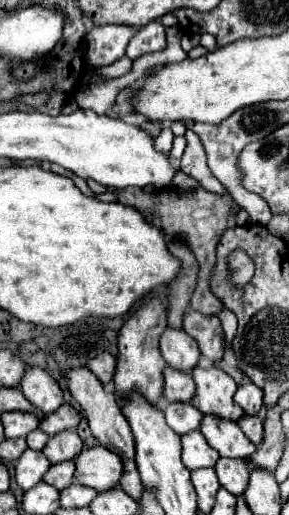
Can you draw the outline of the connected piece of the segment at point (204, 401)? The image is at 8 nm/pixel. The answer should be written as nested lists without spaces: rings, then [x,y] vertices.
[[[211,366],[193,370],[193,380],[197,384],[197,392],[193,398],[193,406],[205,414],[215,414],[223,420],[237,422],[245,412],[241,406],[233,402],[233,394],[237,390],[235,380],[223,370]]]

